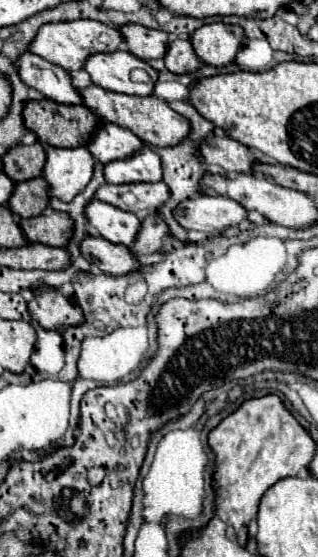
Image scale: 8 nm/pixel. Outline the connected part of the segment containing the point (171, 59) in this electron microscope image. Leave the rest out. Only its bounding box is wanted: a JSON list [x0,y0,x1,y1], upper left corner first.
[163,40,201,74]

